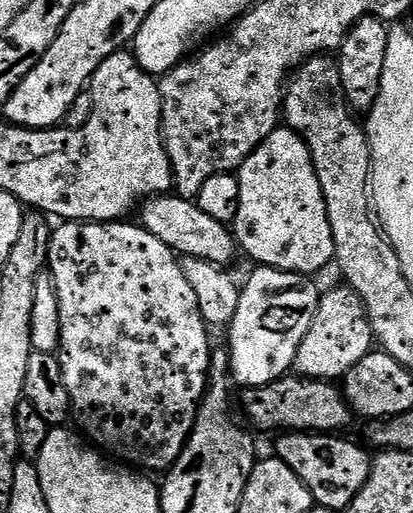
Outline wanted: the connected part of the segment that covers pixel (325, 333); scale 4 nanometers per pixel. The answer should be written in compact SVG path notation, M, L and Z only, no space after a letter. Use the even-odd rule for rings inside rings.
M339 287L321 295L318 314L314 314L314 322L306 338L302 338L302 346L298 346L294 365L297 376L304 376L307 380L336 382L354 370L354 366L358 366L368 352L373 351L374 333L364 299L352 288Z

